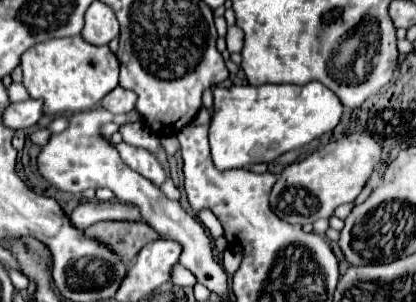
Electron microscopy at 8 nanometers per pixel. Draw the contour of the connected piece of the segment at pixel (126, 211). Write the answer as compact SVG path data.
M85 202L69 212L71 222L77 228L89 228L101 220L141 220L139 210L129 204L113 202Z

